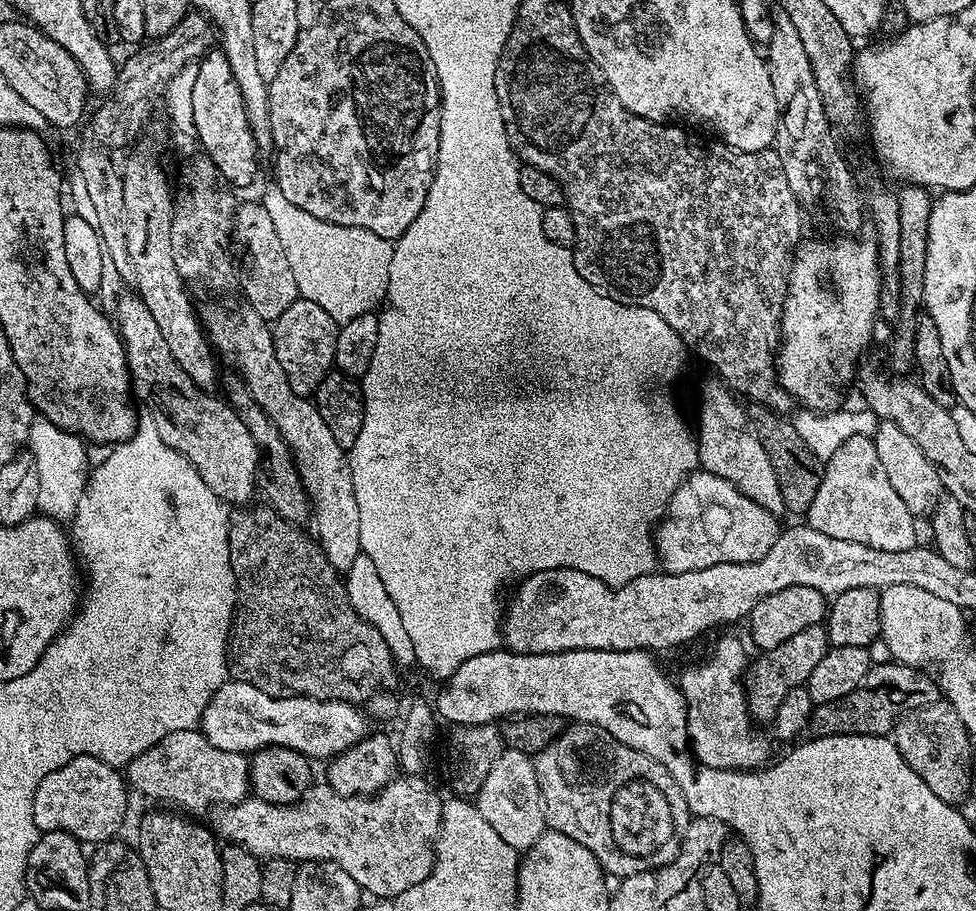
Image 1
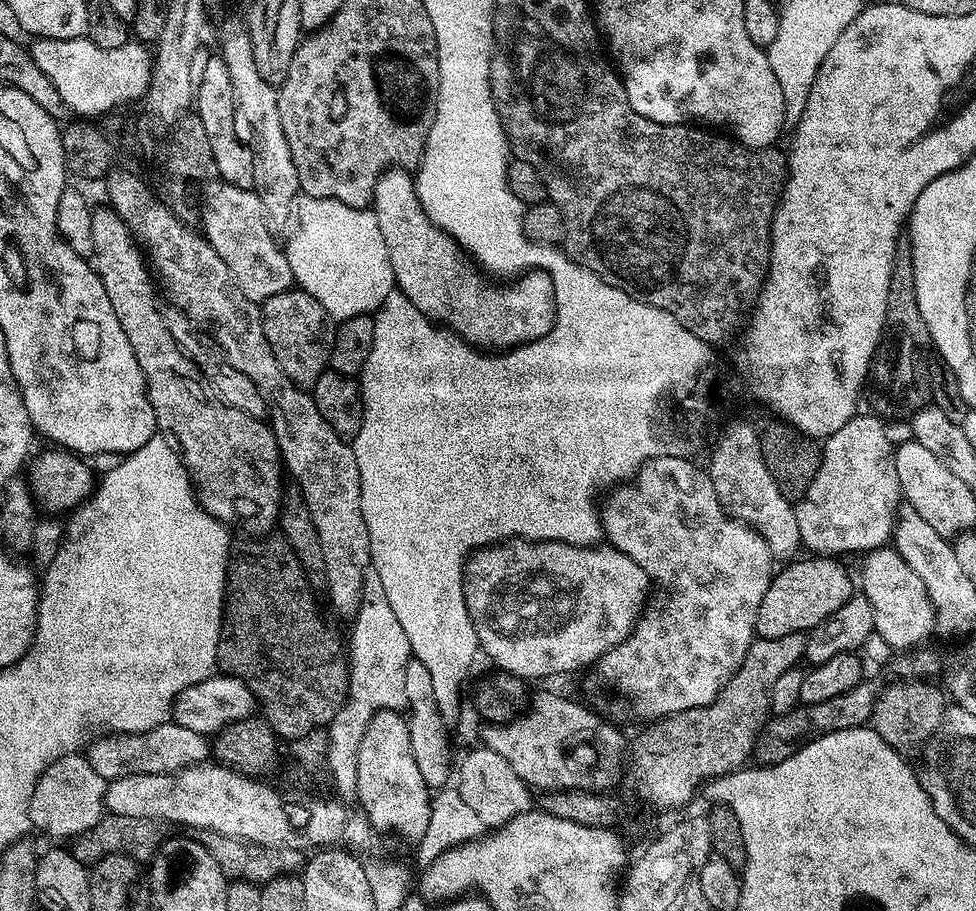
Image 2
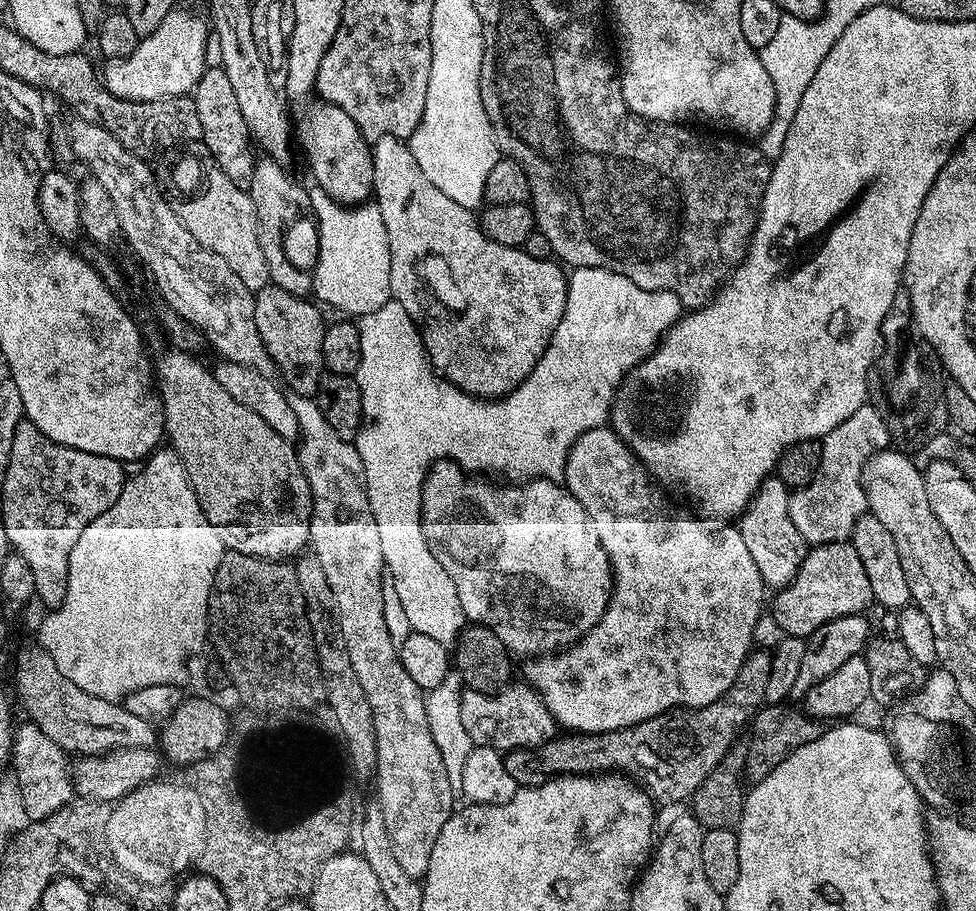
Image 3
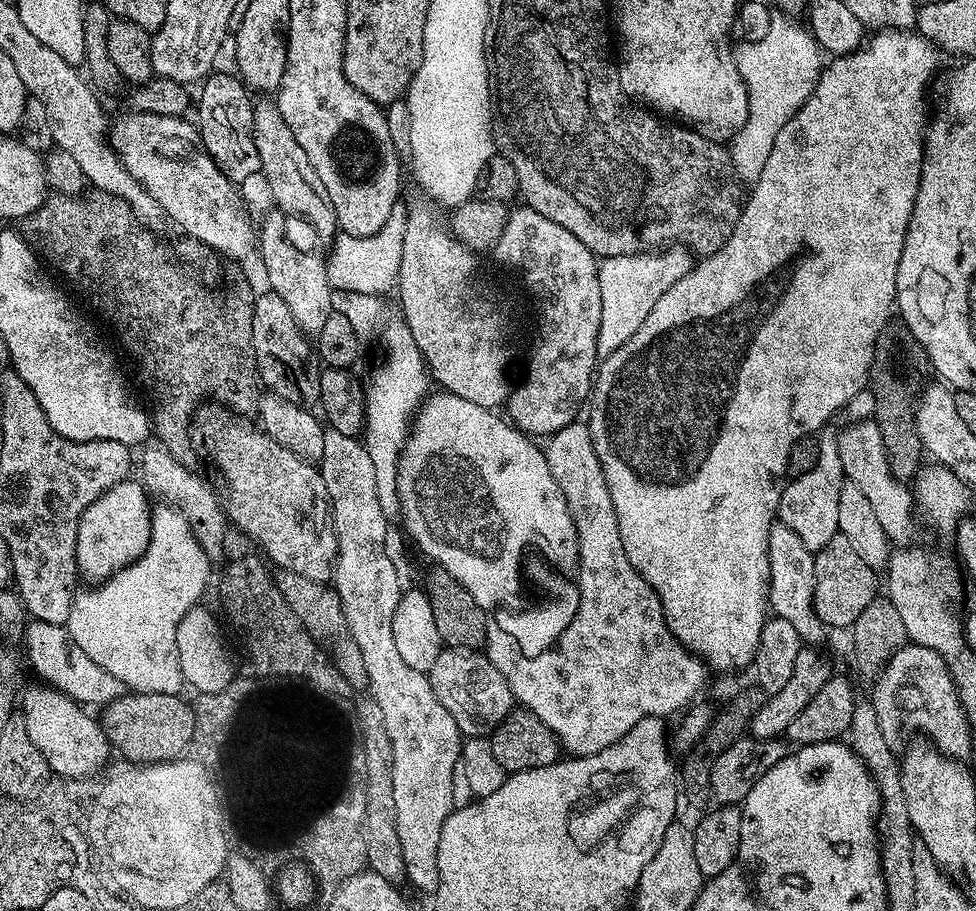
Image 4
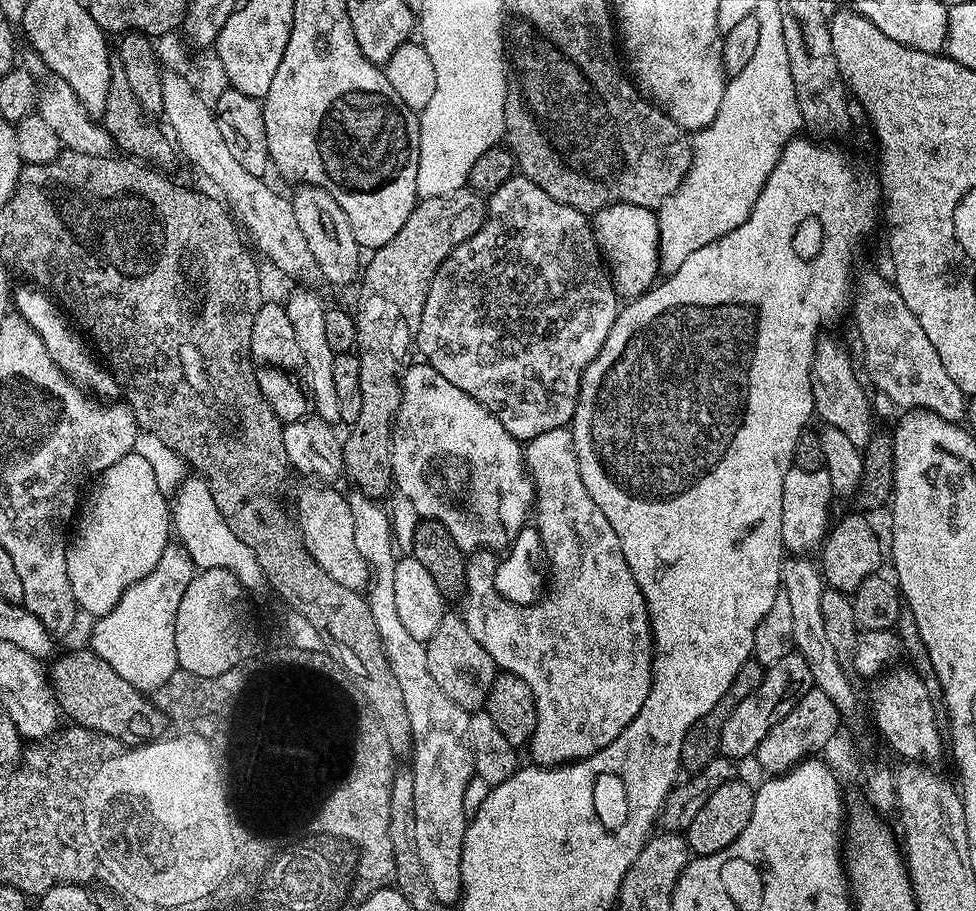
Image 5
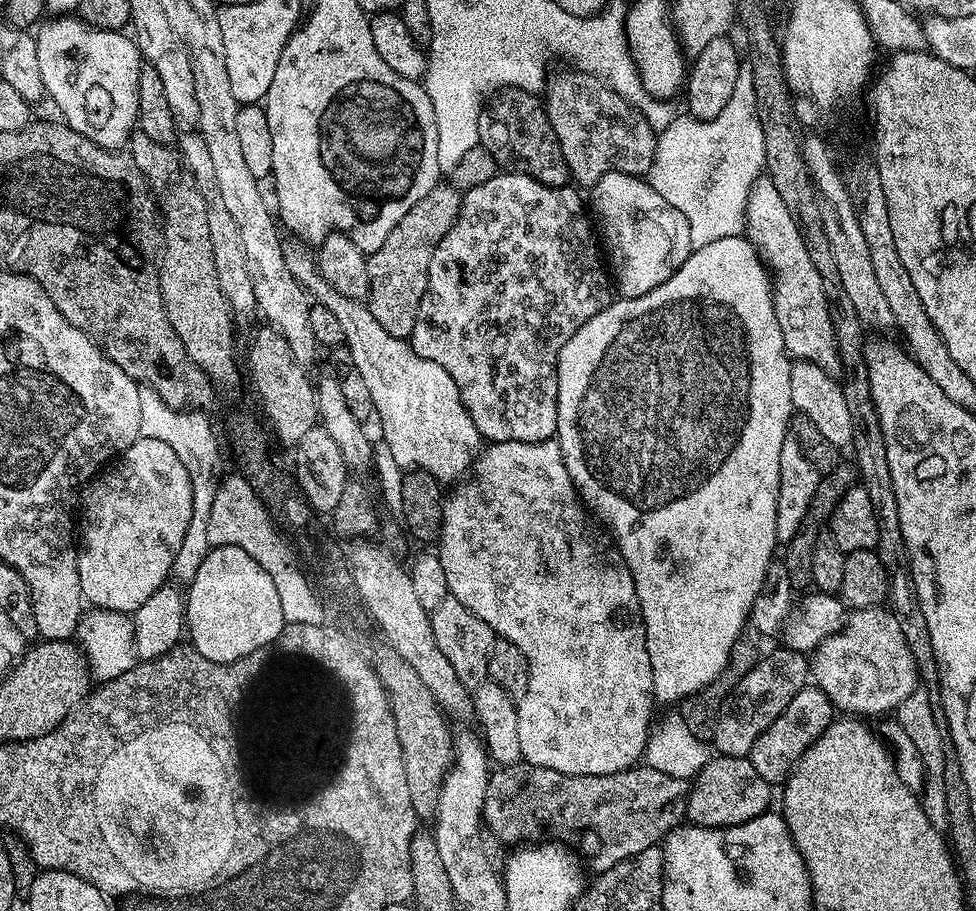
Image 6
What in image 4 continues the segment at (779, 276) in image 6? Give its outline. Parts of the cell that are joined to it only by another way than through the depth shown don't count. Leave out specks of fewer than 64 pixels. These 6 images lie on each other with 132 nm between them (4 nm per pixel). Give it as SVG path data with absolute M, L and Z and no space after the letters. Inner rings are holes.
M868 418L868 420L862 421L861 424L852 424L849 428L842 429L841 432L838 432L837 440L838 452L842 454L842 470L847 481L854 486L859 486L862 494L866 494L882 530L886 530L889 541L896 546L911 545L913 543L912 535L916 532L916 520L918 521L916 498L913 489L892 473L886 454L886 446L882 442L882 430L878 430L875 419Z

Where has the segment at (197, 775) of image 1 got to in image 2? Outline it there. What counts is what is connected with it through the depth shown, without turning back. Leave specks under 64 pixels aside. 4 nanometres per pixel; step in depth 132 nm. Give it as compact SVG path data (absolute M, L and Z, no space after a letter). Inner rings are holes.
M175 722L159 724L154 730L129 732L127 734L108 734L97 739L87 749L86 758L107 782L134 774L168 774L192 768L195 764L205 763L210 756L210 744L205 737L178 726Z

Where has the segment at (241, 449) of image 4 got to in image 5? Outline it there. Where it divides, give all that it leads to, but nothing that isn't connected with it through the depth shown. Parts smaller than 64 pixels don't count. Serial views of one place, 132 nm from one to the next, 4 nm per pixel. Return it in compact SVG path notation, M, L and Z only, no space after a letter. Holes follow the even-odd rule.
M304 482L296 492L294 523L300 529L300 537L314 562L318 562L334 582L342 582L342 586L360 592L370 583L368 563L362 554L358 554L358 546L355 545L354 514L350 514L347 495L338 489L320 482Z

